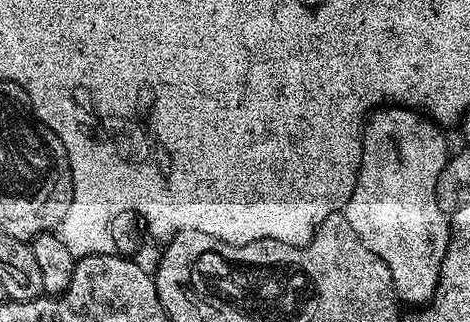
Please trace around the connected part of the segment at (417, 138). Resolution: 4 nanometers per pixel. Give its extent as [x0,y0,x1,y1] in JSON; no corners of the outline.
[345,106,451,306]

